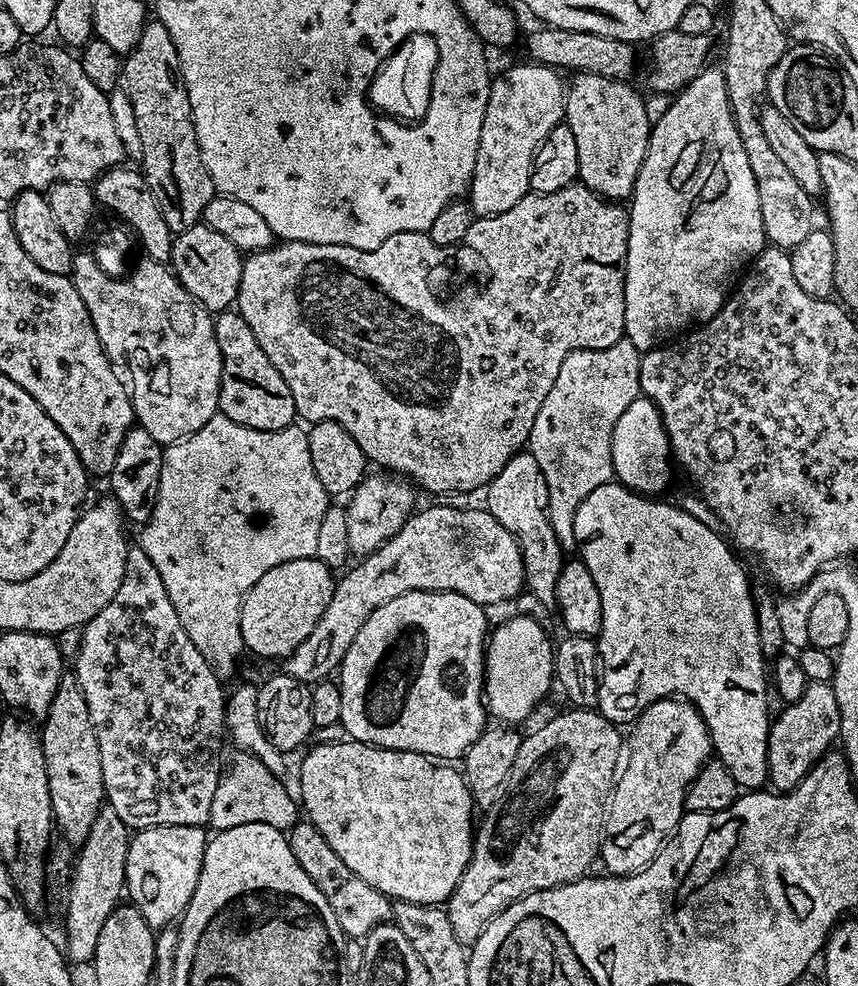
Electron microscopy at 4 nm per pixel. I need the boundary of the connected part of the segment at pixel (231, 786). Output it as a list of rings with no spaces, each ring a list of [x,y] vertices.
[[[233,751],[232,765],[227,765],[214,790],[214,802],[210,802],[208,824],[216,830],[230,830],[246,822],[266,822],[281,830],[291,830],[298,822],[298,800],[291,792],[284,789],[284,783],[275,779],[271,772],[265,772],[257,756],[248,752]]]

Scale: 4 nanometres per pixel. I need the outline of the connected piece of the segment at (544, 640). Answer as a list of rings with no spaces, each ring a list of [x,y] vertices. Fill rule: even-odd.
[[[500,624],[494,632],[495,628],[490,636],[491,647],[486,652],[482,685],[491,715],[493,712],[500,722],[524,720],[531,714],[532,704],[538,703],[540,696],[548,692],[548,680],[550,684],[550,673],[554,668],[553,649],[550,644],[548,648],[548,636],[540,632],[536,624]]]

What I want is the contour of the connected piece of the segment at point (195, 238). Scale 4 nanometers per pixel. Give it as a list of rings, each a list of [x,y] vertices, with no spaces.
[[[201,222],[179,233],[170,248],[170,264],[182,287],[209,312],[219,314],[235,305],[236,295],[240,292],[244,260],[234,242],[230,242],[230,238],[218,230]]]

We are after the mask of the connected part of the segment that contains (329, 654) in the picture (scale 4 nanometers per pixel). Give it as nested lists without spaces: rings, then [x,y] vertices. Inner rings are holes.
[[[436,504],[421,512],[420,509],[413,511],[398,534],[394,534],[378,551],[356,563],[360,564],[353,563],[343,573],[345,576],[336,580],[330,606],[326,606],[322,618],[318,618],[318,626],[314,626],[306,642],[302,642],[302,646],[294,649],[283,661],[283,671],[303,684],[311,686],[329,679],[346,658],[346,650],[350,650],[350,642],[358,634],[362,622],[366,622],[378,606],[386,606],[390,598],[398,598],[407,592],[453,592],[462,594],[462,598],[470,598],[470,602],[475,604],[489,606],[503,600],[515,601],[525,587],[524,559],[519,542],[512,537],[510,530],[506,530],[506,526],[502,526],[502,522],[498,522],[498,518],[491,516],[483,507],[451,508],[448,504]]]

